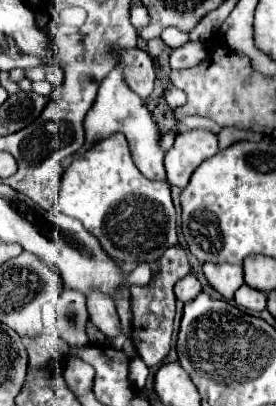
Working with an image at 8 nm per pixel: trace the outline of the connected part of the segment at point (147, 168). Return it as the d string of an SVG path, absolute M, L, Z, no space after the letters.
M114 67L104 77L104 81L100 83L96 103L92 105L92 109L86 115L84 129L86 129L86 143L80 149L80 153L86 151L96 141L100 141L102 137L108 137L108 135L118 131L118 133L124 133L124 137L128 139L134 163L136 163L136 167L140 169L140 173L144 177L148 177L148 179L164 179L166 177L166 171L164 171L166 151L160 145L160 137L162 137L160 129L158 129L150 109L144 105L142 97L138 93L132 93L132 89L128 89L128 85L124 81L124 73L122 73L120 67Z

